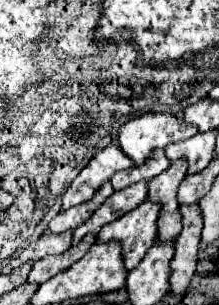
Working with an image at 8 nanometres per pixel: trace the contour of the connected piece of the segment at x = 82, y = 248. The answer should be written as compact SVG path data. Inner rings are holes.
M87 234L77 246L71 246L71 248L65 250L63 254L37 260L37 262L33 264L31 274L29 274L29 282L43 284L45 280L53 278L53 276L59 274L61 270L67 270L71 264L75 264L79 258L83 258L85 252L87 252L93 244L95 244L95 234Z

